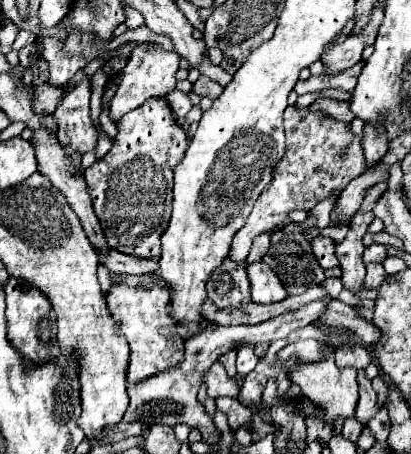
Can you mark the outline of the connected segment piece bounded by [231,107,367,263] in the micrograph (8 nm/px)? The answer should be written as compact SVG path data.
M299 107L285 109L285 135L287 149L283 159L275 165L273 181L267 185L267 191L259 195L247 223L237 231L231 245L231 259L235 263L245 263L251 241L259 233L269 233L277 223L287 223L287 213L293 209L311 211L319 201L329 197L335 189L345 189L351 179L367 171L363 149L359 137L355 137L347 123L333 119L323 111L309 111Z

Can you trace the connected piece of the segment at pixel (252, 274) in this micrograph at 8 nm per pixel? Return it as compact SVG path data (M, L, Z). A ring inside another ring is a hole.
M251 263L247 265L249 281L251 281L251 297L253 303L277 303L287 297L287 291L279 277L267 267L267 263Z

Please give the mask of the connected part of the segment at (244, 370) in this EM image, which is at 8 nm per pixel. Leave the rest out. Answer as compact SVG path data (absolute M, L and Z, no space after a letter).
M251 347L239 349L239 351L237 351L237 373L245 377L247 373L251 373L251 371L255 369L257 361L259 361L259 359L255 357L255 353L253 353Z

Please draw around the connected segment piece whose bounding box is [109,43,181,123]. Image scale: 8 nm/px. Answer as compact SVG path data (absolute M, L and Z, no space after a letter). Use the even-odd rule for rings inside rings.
M149 43L135 47L131 53L131 59L121 69L121 79L119 79L117 91L115 91L115 95L111 99L111 107L109 107L109 117L113 123L117 123L121 119L121 115L125 115L127 111L141 107L147 99L151 99L151 97L163 99L167 93L171 93L175 89L175 73L179 69L179 59L181 59L179 53L167 53L159 45L153 45L153 49L147 49L147 47L149 47Z

